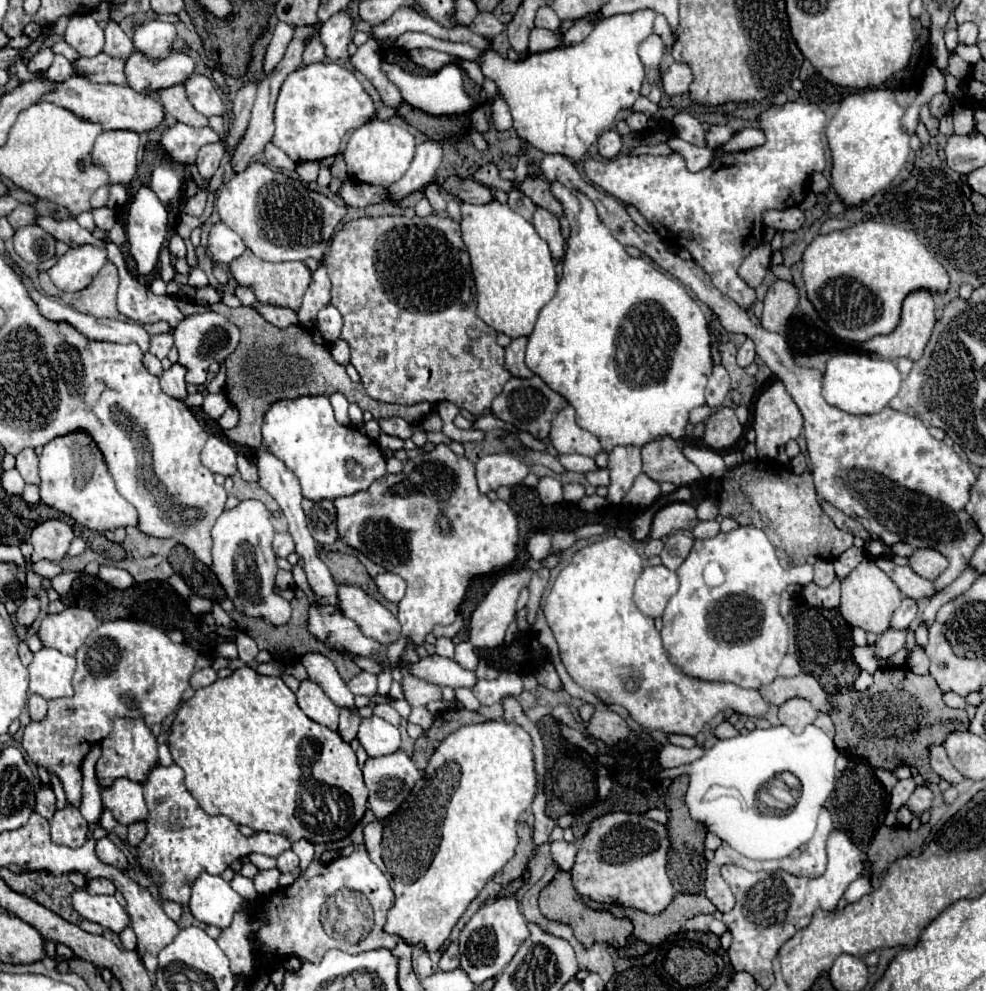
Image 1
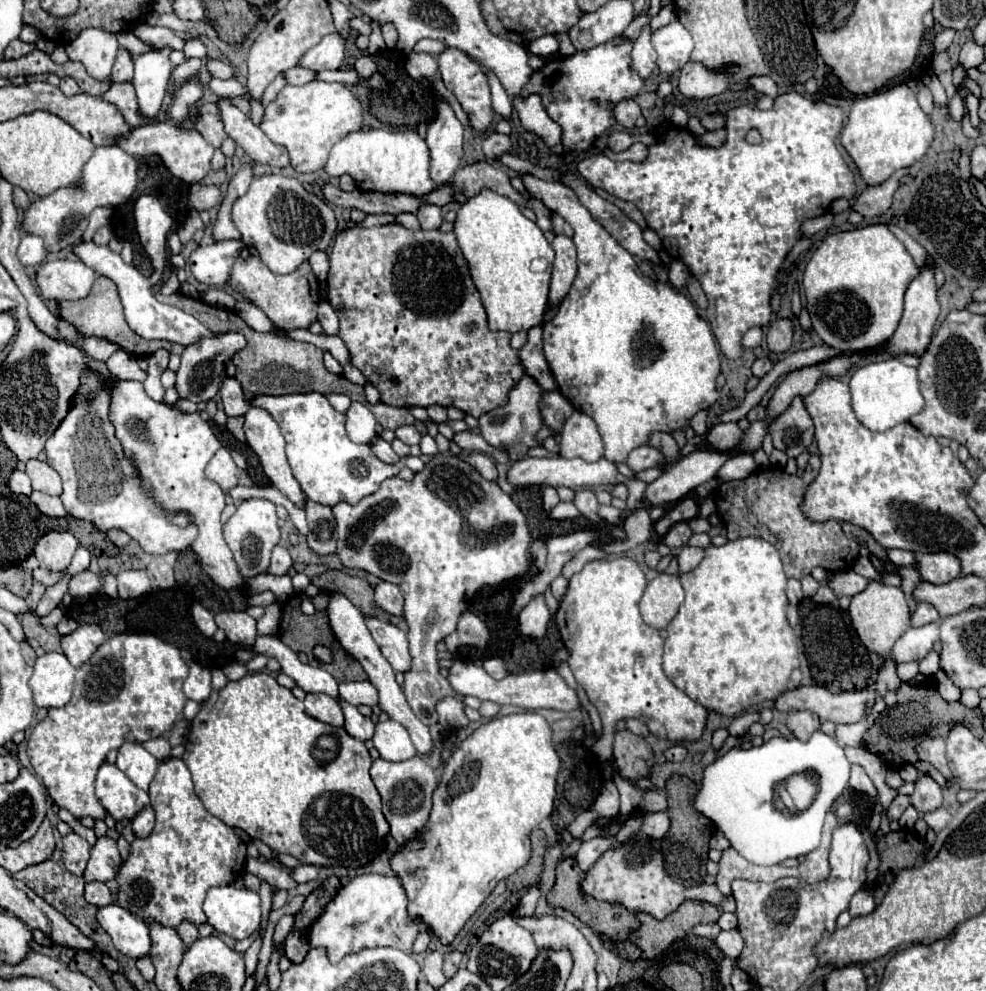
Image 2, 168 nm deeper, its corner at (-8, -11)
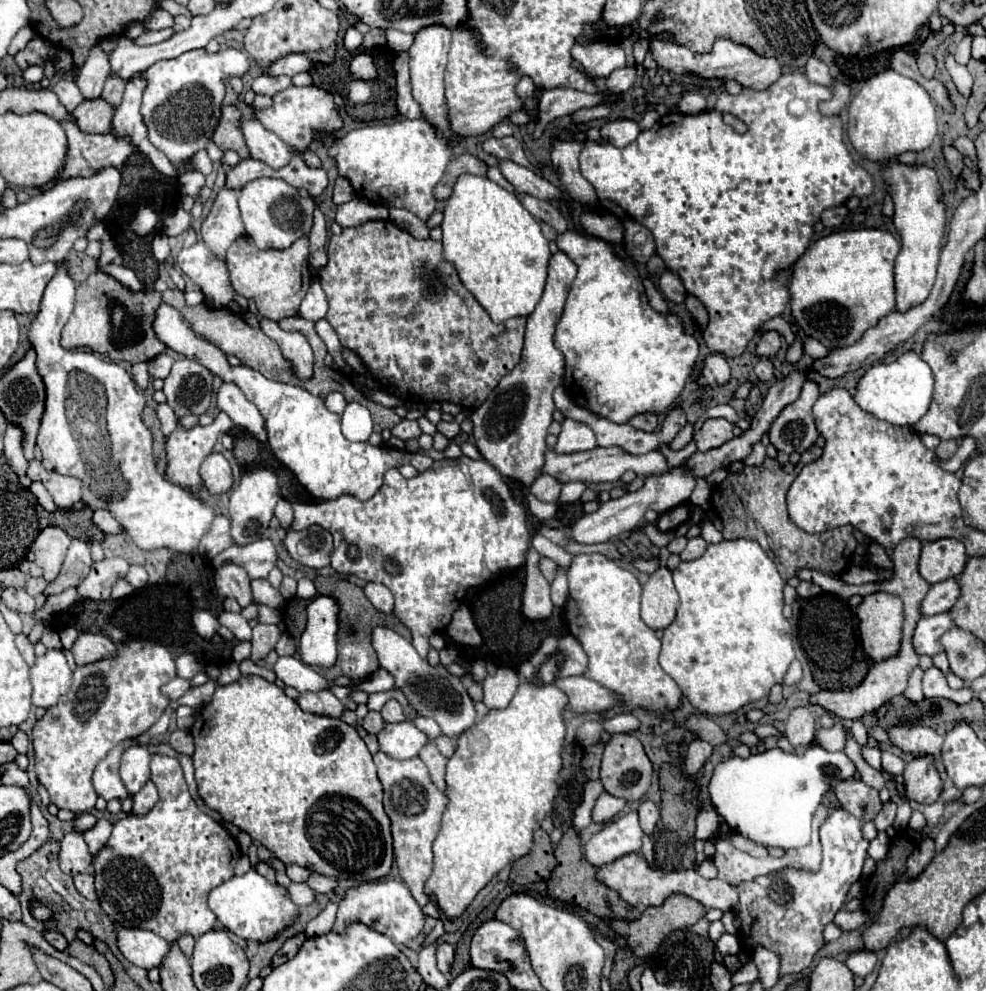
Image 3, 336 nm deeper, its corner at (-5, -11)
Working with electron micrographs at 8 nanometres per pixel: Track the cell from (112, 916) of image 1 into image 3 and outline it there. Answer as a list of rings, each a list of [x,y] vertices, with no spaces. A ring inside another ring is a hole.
[[[116,925],[116,943],[120,953],[136,967],[160,967],[170,943],[148,929],[132,929]]]

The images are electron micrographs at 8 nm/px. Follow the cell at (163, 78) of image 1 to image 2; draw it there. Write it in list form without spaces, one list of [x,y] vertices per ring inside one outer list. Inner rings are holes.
[[[111,83],[111,87],[101,95],[101,99],[117,105],[117,109],[121,109],[121,115],[125,117],[125,123],[131,127],[149,123],[137,113],[137,97],[131,83]]]

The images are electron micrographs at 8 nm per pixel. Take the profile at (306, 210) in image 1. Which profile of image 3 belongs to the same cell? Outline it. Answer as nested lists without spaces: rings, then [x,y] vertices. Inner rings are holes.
[[[256,179],[250,181],[248,185],[242,187],[240,199],[240,213],[244,219],[244,227],[246,233],[254,239],[258,249],[278,249],[284,251],[288,249],[294,241],[298,241],[300,237],[308,237],[310,229],[314,225],[314,199],[312,197],[300,197],[298,189],[286,185],[284,181],[278,179]]]

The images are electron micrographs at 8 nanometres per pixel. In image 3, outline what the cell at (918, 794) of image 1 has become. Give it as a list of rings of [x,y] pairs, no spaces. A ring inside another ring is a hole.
[[[914,757],[910,763],[906,763],[904,787],[908,799],[912,801],[926,805],[938,801],[942,781],[936,767],[932,765],[932,757]]]

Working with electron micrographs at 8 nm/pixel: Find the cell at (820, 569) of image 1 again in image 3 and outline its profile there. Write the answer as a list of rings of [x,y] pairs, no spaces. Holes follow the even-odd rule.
[[[802,581],[798,587],[796,587],[796,591],[798,591],[798,595],[800,597],[816,597],[816,595],[820,595],[822,593],[822,589],[816,585],[816,583],[810,583],[810,581]]]

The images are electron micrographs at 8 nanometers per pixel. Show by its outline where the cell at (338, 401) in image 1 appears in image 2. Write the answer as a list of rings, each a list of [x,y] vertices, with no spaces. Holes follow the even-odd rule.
[[[329,395],[327,399],[329,399],[329,403],[331,403],[339,413],[345,413],[345,411],[349,409],[349,405],[351,405],[351,399],[349,399],[347,395]]]

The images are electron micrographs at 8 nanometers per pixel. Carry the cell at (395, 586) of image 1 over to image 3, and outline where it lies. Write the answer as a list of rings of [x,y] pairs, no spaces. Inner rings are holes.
[[[368,583],[364,587],[364,593],[366,593],[366,597],[370,599],[370,603],[378,611],[392,613],[392,609],[394,609],[394,595],[392,595],[392,591],[386,585],[382,585],[382,583]]]

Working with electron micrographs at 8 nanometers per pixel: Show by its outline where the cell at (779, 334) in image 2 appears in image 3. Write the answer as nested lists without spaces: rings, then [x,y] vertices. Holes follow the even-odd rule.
[[[766,331],[760,337],[760,343],[756,347],[758,357],[772,357],[780,351],[780,333],[778,331]]]

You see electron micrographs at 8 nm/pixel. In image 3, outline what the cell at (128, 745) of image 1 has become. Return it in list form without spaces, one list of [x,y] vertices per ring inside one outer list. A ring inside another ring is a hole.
[[[132,745],[122,753],[120,759],[120,777],[130,791],[138,793],[146,781],[150,781],[150,751],[140,745]]]

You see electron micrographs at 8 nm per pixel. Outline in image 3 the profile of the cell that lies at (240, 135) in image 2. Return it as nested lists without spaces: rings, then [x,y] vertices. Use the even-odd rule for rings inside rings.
[[[256,119],[240,121],[240,131],[244,135],[244,141],[252,159],[264,161],[272,169],[280,169],[290,163],[292,155],[286,143],[278,139],[274,133],[270,133],[260,121]]]

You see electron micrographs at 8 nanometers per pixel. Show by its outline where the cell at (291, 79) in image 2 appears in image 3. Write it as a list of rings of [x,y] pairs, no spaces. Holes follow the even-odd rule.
[[[258,75],[252,83],[254,93],[264,93],[264,95],[274,95],[286,87],[292,85],[292,79],[286,75],[278,75],[278,77],[270,77],[270,75]]]

